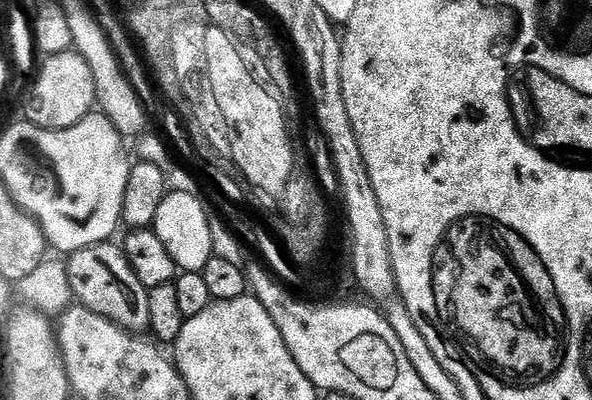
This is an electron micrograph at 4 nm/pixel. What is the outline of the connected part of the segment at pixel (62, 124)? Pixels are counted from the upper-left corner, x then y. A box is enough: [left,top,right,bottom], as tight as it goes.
[30,49,96,129]

